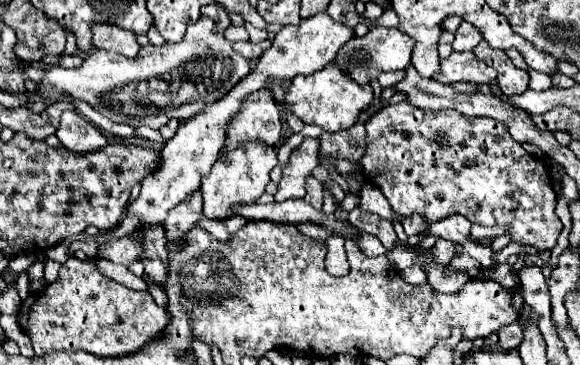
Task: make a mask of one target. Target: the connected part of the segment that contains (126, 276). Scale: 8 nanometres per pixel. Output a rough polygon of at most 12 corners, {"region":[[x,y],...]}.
{"region":[[98,261],[100,273],[110,279],[136,289],[149,292],[142,277],[136,277],[128,267]]}

